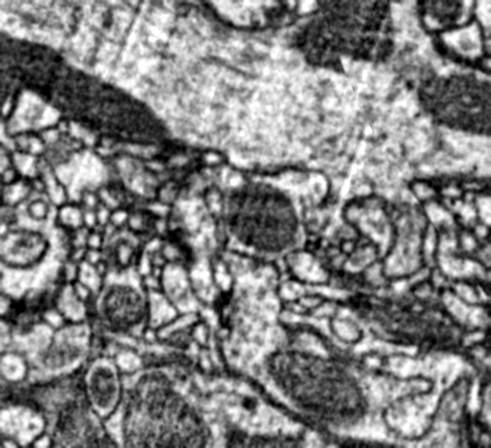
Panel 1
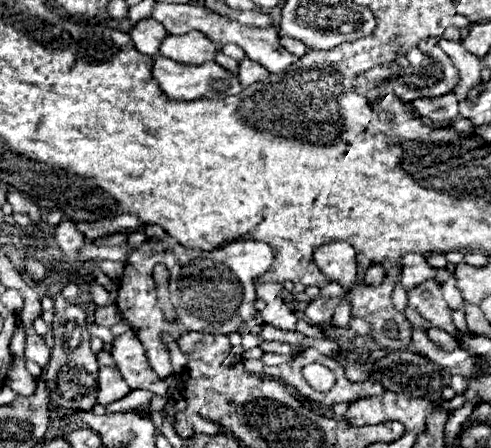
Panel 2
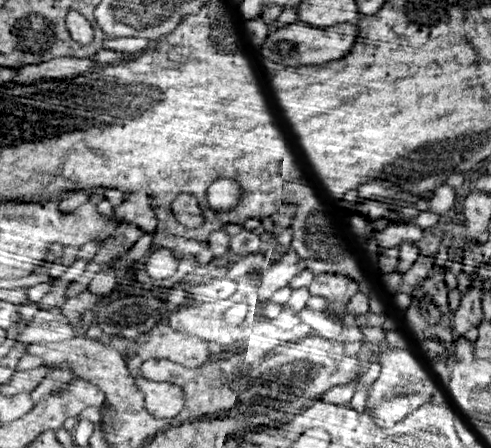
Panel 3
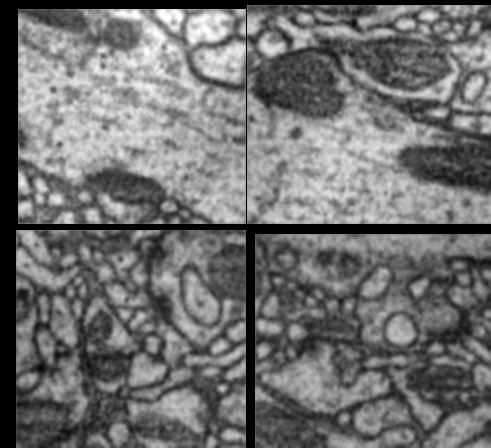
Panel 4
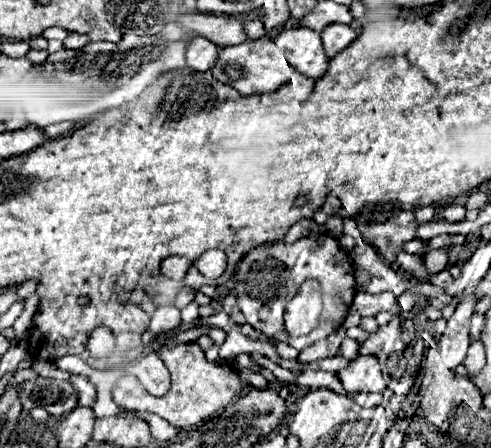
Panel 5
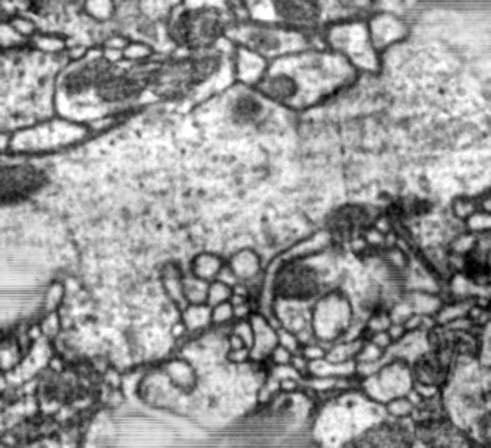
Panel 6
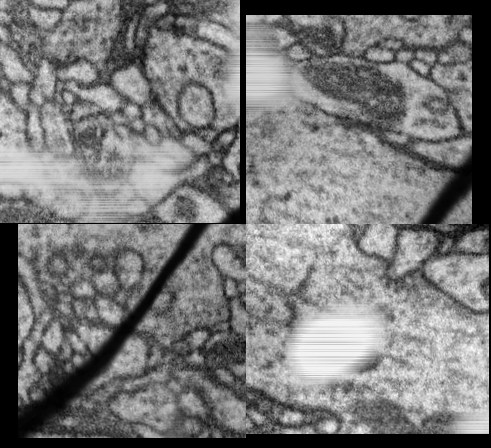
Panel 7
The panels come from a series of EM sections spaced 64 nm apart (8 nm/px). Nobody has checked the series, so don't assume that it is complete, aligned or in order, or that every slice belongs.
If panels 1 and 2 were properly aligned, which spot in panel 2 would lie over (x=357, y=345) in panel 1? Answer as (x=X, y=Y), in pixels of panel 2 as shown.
(x=328, y=391)

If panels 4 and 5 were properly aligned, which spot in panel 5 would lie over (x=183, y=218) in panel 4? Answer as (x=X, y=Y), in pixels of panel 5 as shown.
(x=321, y=220)

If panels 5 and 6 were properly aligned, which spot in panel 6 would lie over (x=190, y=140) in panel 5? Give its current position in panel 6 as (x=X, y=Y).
(x=244, y=154)

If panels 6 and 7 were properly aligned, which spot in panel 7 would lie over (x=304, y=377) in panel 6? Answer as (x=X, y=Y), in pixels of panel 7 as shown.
(x=231, y=166)

